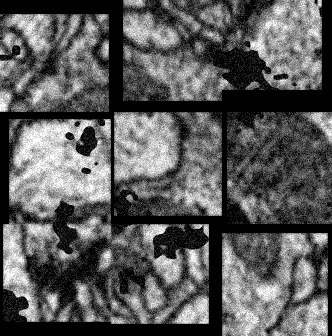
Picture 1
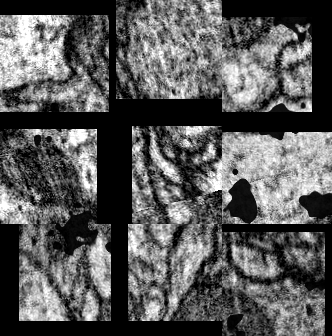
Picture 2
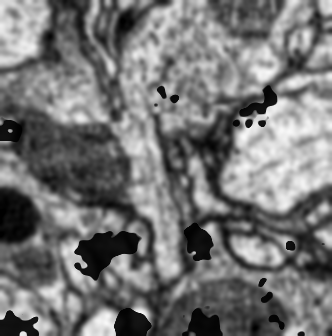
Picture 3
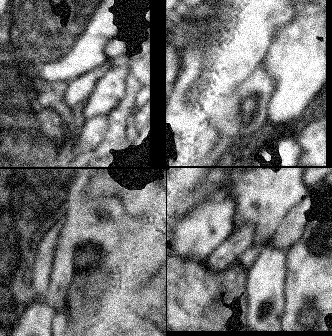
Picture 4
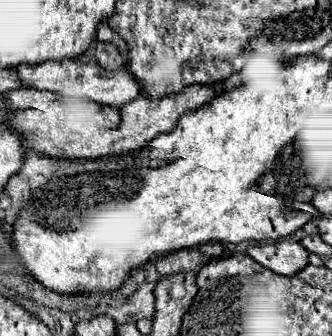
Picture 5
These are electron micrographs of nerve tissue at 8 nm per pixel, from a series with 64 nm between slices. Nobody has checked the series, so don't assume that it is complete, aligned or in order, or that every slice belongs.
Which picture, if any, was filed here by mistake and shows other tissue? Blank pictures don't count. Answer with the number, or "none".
4

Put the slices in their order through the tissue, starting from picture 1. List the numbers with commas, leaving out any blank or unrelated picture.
1, 3, 2, 5

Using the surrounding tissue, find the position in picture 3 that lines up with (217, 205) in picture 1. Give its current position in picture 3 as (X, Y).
(71, 101)

